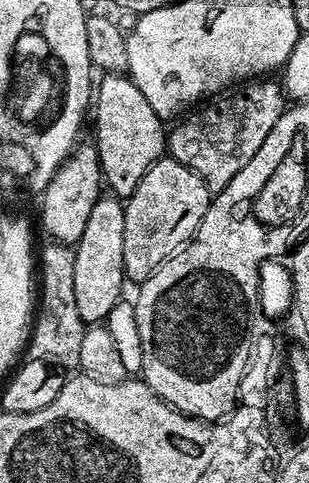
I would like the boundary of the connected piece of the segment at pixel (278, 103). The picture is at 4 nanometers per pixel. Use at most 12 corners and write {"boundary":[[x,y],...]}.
{"boundary":[[272,78],[189,111],[167,155],[209,193],[258,154],[285,107]]}

